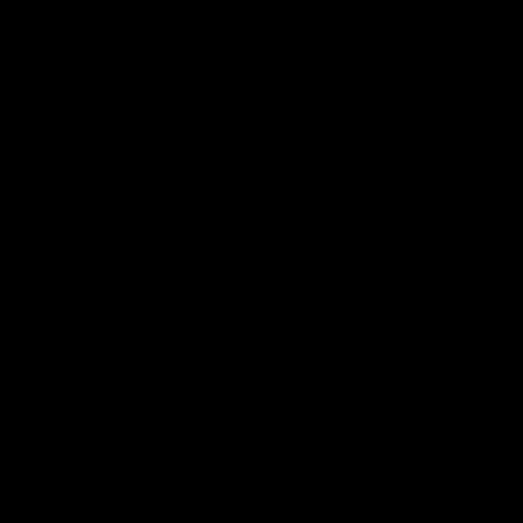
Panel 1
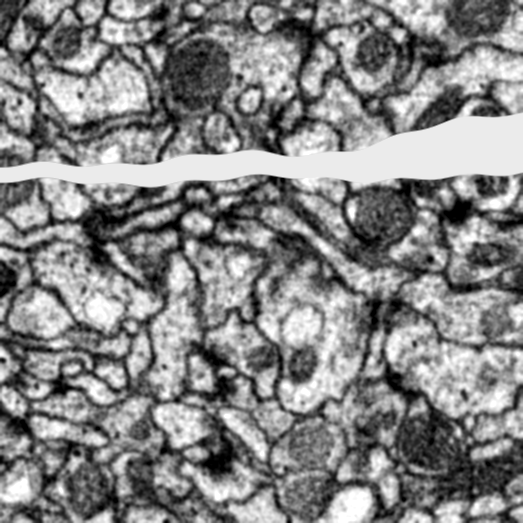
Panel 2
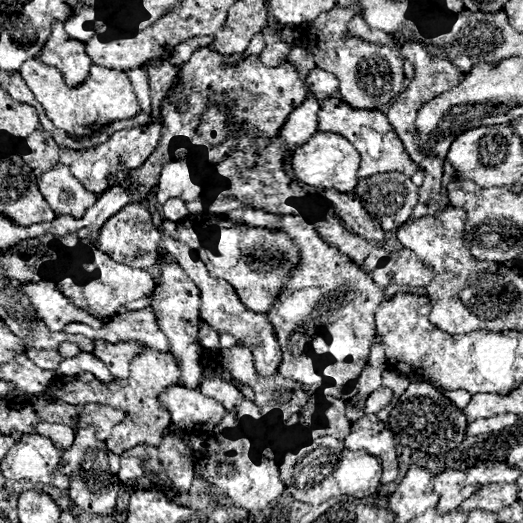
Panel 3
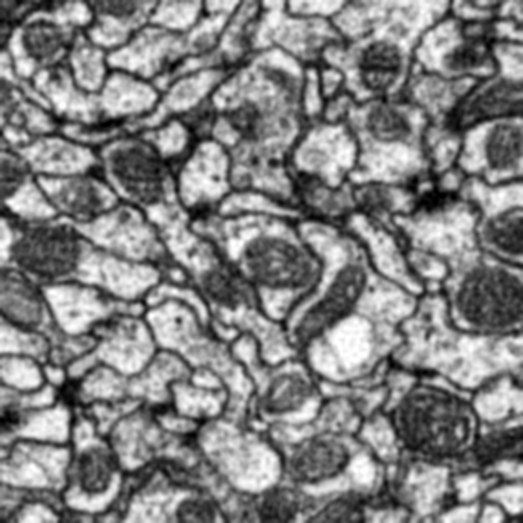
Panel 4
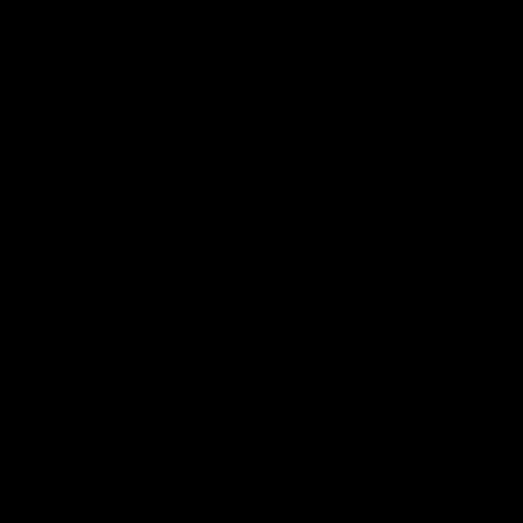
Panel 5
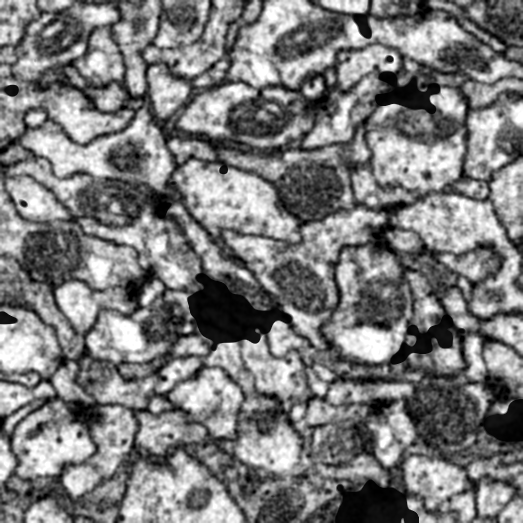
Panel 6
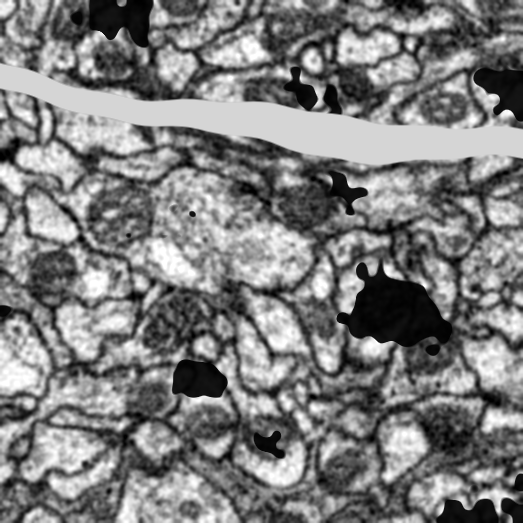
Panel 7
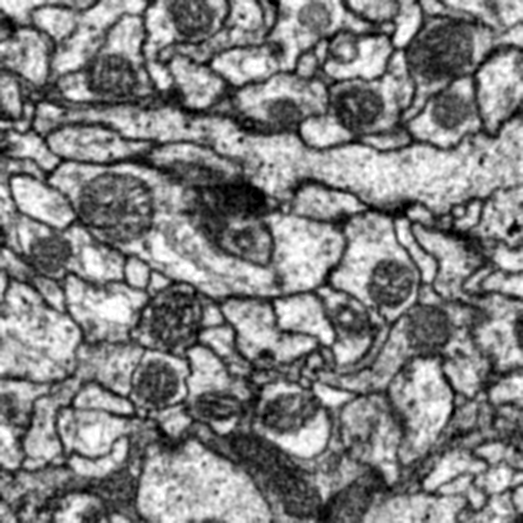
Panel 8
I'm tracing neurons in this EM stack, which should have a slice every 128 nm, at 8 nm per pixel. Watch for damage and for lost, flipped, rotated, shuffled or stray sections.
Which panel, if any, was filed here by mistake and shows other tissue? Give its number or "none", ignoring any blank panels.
none

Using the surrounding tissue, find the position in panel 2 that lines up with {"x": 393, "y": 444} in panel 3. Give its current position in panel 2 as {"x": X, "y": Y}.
{"x": 399, "y": 469}

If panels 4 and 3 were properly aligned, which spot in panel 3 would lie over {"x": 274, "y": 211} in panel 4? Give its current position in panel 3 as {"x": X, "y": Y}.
{"x": 269, "y": 209}

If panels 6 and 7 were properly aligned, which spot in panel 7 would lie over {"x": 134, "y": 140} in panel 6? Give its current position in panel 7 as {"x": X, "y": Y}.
{"x": 132, "y": 149}

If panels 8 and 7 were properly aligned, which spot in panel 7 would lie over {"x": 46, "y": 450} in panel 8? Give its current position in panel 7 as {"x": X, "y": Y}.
{"x": 18, "y": 459}

